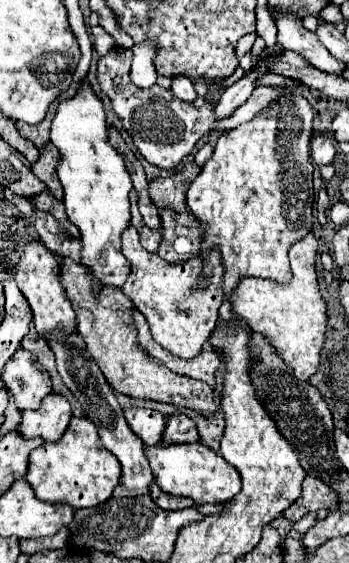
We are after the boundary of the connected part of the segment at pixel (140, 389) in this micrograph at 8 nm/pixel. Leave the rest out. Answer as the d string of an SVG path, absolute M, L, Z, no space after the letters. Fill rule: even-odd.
M62 257L60 265L60 283L66 289L68 299L72 301L72 307L76 311L78 321L78 333L84 337L86 349L90 357L100 365L100 371L104 373L110 387L118 393L140 397L140 399L156 399L166 403L176 403L180 407L196 409L204 415L214 413L214 393L210 385L204 385L204 381L196 381L192 377L184 377L178 373L172 373L164 363L152 359L136 339L136 327L130 315L130 309L134 307L132 301L116 287L104 287L94 289L94 277L84 269L82 263L74 263L70 257Z

